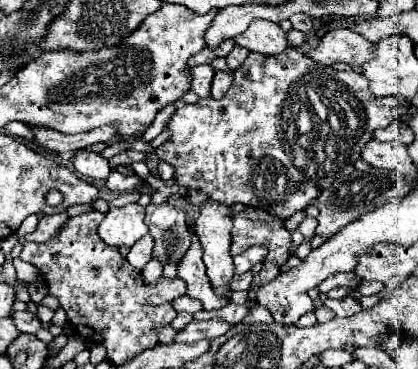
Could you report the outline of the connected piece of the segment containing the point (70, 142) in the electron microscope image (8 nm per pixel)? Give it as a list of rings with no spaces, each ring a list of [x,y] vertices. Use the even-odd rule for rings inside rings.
[[[27,125],[27,129],[33,133],[35,143],[39,143],[41,147],[53,151],[53,153],[61,153],[61,151],[75,151],[75,149],[85,149],[89,145],[95,143],[105,143],[113,137],[121,137],[119,131],[115,131],[115,127],[105,125],[87,133],[77,133],[77,135],[65,135],[47,127],[37,127],[37,125]]]

